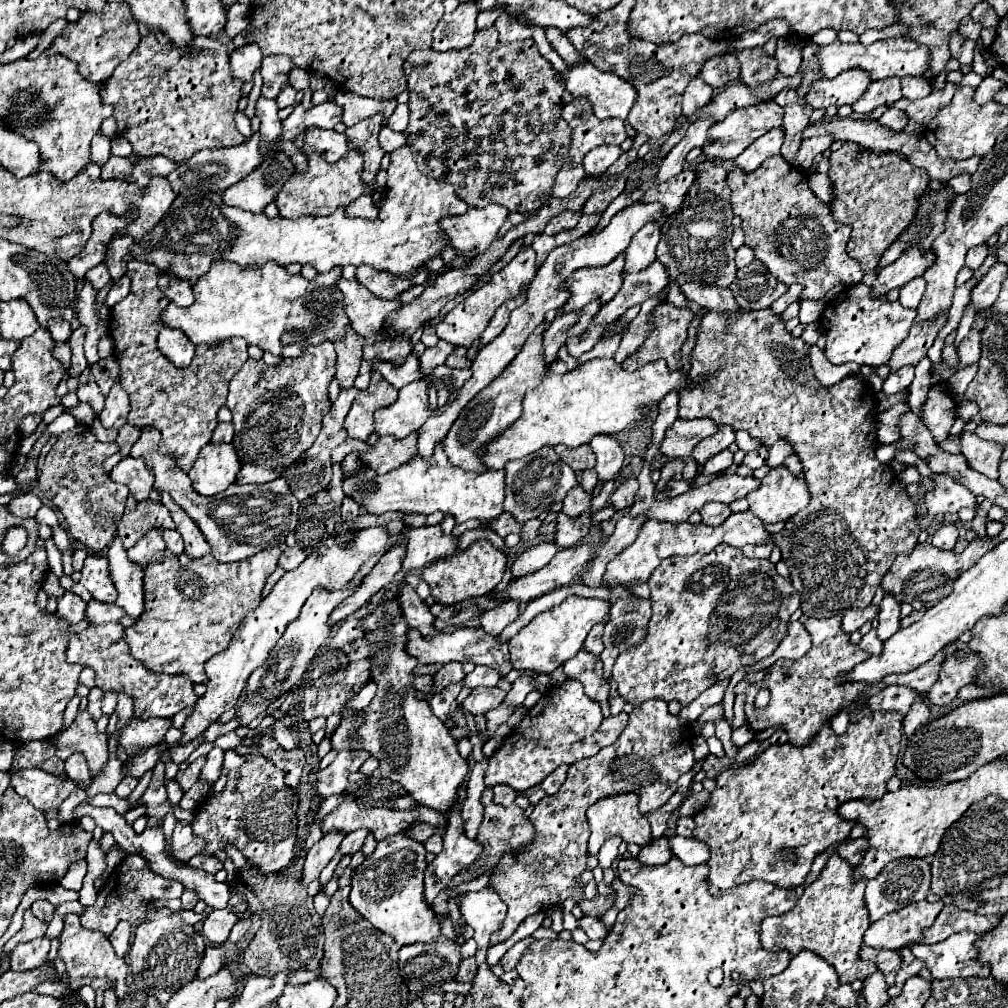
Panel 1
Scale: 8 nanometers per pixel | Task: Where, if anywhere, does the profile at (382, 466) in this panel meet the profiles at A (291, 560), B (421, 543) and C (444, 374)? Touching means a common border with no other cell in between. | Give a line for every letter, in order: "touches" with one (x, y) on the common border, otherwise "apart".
A: apart
B: apart
C: touches (399, 437)

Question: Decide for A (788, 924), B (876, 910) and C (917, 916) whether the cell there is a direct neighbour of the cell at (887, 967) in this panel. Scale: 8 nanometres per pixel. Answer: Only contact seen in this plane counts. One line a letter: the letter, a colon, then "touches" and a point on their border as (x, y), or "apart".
A: touches (864, 958)
B: apart
C: touches (880, 949)

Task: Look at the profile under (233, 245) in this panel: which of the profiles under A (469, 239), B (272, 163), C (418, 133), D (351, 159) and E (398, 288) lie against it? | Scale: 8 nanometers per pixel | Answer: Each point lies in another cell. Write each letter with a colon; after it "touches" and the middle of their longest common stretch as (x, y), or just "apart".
A: touches (447, 215)
B: touches (239, 207)
C: touches (434, 178)
D: touches (310, 215)
E: touches (383, 270)

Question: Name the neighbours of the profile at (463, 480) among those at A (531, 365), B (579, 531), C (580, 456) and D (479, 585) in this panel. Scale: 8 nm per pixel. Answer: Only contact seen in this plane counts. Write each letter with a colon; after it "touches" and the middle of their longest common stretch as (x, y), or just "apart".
A: touches (458, 465)
B: apart
C: apart
D: apart

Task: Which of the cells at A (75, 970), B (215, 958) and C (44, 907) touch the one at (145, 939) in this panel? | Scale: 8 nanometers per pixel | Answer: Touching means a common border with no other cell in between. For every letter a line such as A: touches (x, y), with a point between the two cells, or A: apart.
A: touches (128, 967)
B: touches (200, 960)
C: apart

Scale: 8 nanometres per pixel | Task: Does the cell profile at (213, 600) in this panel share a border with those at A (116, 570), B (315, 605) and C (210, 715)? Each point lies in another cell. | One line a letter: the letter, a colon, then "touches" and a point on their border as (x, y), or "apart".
A: touches (143, 593)
B: apart
C: touches (229, 643)

